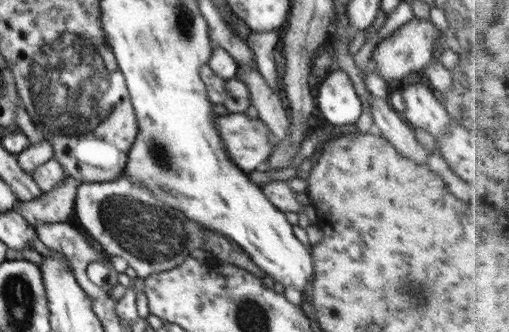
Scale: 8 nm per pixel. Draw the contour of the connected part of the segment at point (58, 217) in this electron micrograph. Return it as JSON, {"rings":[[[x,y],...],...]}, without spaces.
{"rings":[[[65,175],[63,182],[34,201],[18,202],[16,210],[20,211],[26,221],[35,229],[38,222],[64,223],[73,212],[78,181]]]}

